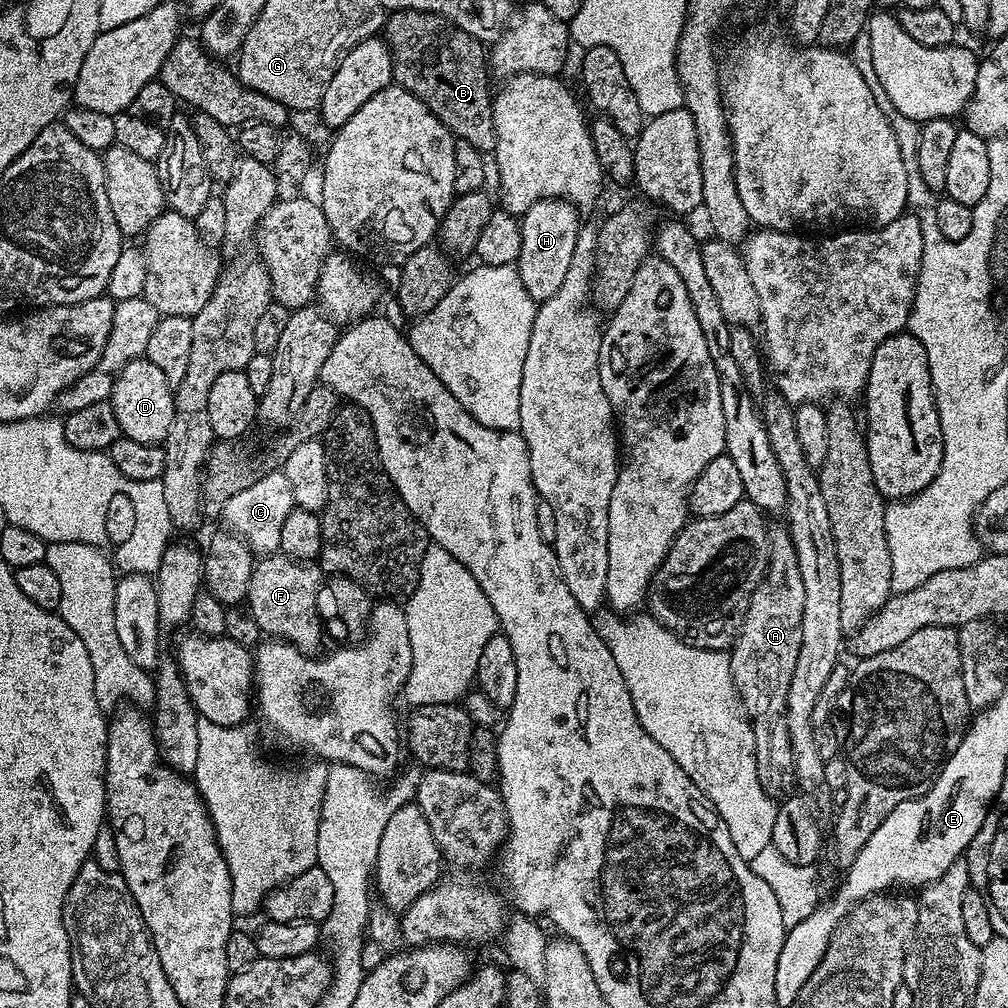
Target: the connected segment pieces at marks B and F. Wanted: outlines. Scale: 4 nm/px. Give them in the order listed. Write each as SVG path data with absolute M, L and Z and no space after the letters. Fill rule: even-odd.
M396 10L384 21L383 39L392 55L392 79L418 98L451 130L457 140L470 142L481 154L495 149L492 121L493 89L488 89L490 64L481 41L431 12Z
M280 553L265 555L253 565L246 607L254 615L263 635L285 639L290 643L287 645L299 652L317 653L322 638L317 610L323 580L319 565L296 561Z

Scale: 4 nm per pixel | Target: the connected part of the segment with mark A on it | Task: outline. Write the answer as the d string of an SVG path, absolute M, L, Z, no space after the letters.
M769 527L768 542L768 568L764 580L749 598L744 621L741 623L735 643L730 648L730 670L736 683L736 695L740 697L740 703L752 725L758 782L768 796L784 798L797 787L790 730L786 730L786 692L790 690L790 678L794 678L794 662L798 662L798 646L802 646L802 605L806 603L806 589L802 587L802 570L798 570L798 554L794 550L794 542L787 527Z

